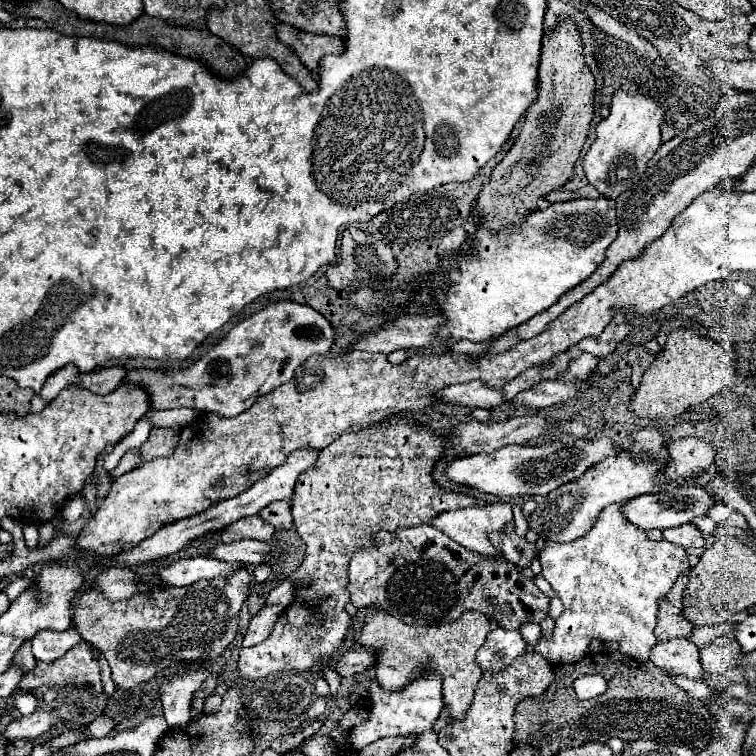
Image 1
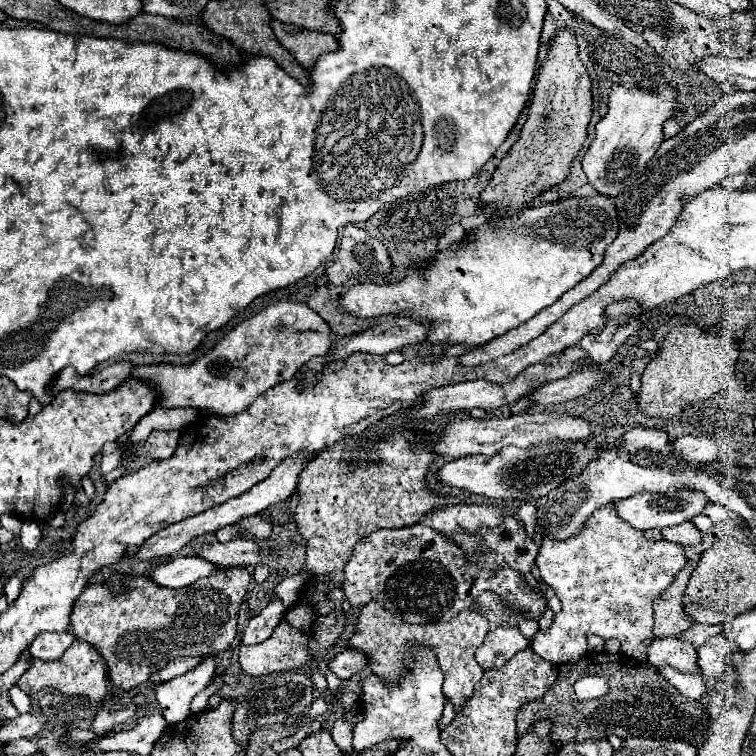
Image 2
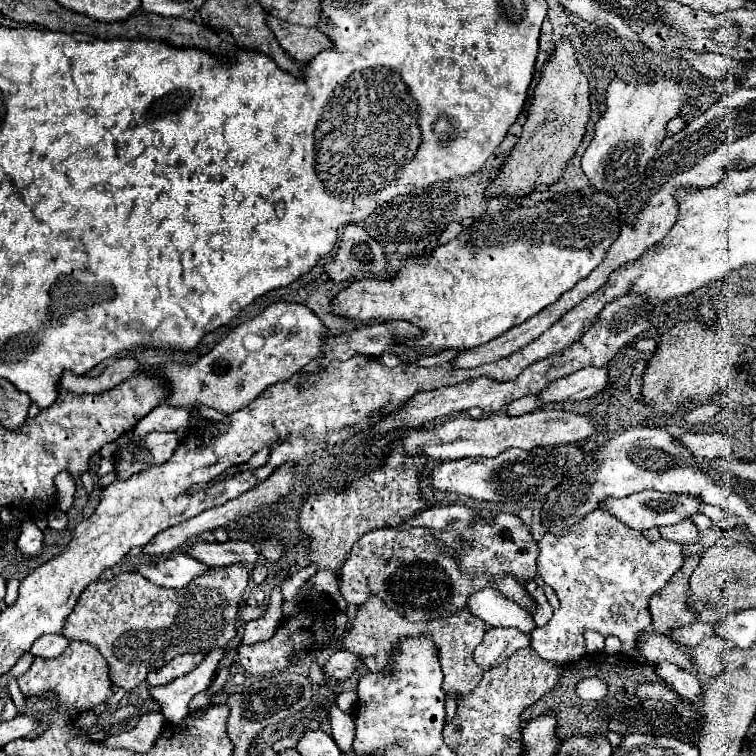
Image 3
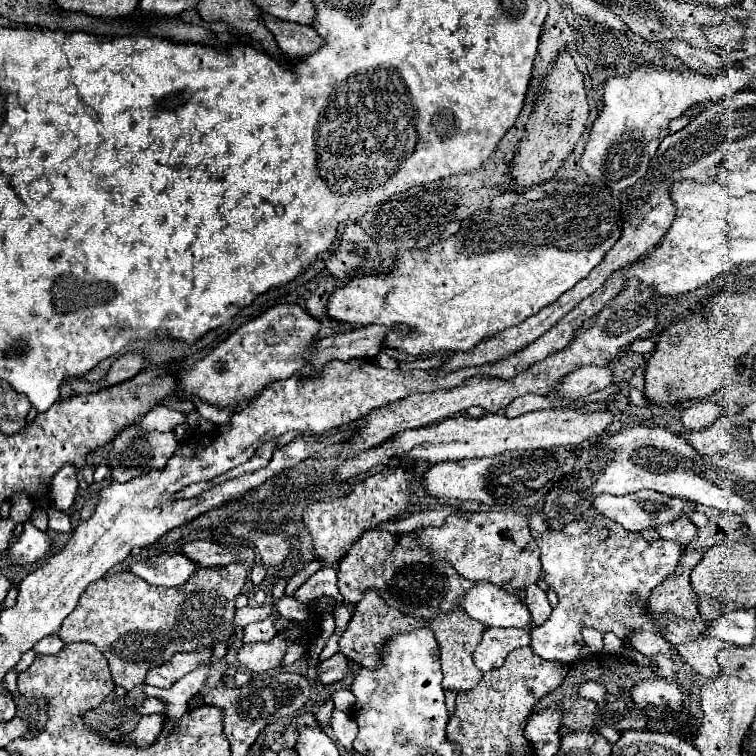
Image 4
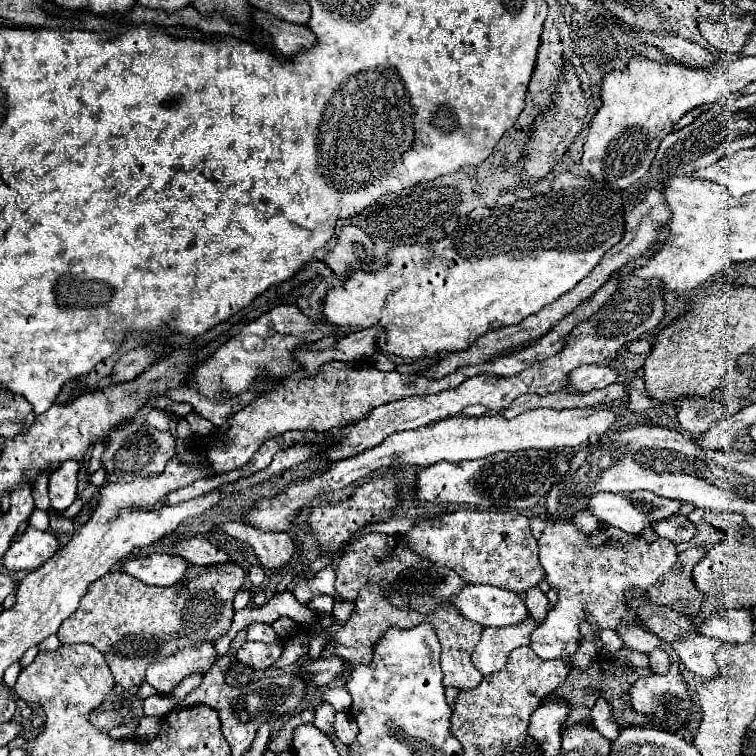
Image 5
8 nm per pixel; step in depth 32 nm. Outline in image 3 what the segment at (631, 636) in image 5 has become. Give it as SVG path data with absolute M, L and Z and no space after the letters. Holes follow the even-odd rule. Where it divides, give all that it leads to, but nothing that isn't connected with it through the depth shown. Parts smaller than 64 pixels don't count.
M646 632L638 640L638 648L648 658L650 664L656 664L660 660L670 660L670 662L674 662L676 666L680 666L684 670L692 668L692 662L688 660L690 656L688 654L684 656L680 646L676 642L672 642L668 636L660 636L656 632Z

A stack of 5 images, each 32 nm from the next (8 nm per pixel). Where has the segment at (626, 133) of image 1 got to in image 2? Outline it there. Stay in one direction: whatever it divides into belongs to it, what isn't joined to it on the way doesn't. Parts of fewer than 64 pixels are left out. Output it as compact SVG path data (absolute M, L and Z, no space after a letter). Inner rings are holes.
M622 84L610 86L608 114L596 124L596 138L582 158L584 174L600 194L614 198L644 174L646 162L664 140L662 124L674 116L672 104L678 104L678 94L680 92L668 84L660 84L658 88L626 88Z

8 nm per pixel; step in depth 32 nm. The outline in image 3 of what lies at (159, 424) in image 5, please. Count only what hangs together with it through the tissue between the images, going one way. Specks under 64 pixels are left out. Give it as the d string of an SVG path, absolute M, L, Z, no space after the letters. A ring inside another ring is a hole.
M160 404L136 424L136 436L144 438L152 430L156 430L156 432L176 432L178 428L186 428L188 420L190 420L190 410Z

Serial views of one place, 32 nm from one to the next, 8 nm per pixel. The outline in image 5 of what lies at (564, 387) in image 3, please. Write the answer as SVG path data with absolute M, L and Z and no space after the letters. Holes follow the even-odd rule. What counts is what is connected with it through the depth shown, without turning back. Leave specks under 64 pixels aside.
M580 366L572 372L570 384L566 386L570 392L588 392L606 388L608 384L616 382L618 370L612 366Z

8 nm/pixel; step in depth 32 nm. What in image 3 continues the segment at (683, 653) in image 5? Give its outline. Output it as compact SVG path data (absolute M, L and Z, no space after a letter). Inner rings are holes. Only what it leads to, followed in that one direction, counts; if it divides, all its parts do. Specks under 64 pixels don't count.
M708 636L704 638L700 644L696 646L682 646L684 652L690 652L690 660L696 668L698 674L704 676L716 676L722 672L722 662L720 662L720 654L728 648L732 648L734 644L728 644L728 640L718 638L718 636Z

